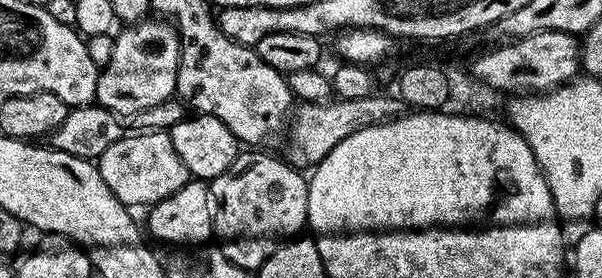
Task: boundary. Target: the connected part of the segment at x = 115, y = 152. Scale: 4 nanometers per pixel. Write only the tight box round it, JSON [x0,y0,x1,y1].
[98,129,190,207]

